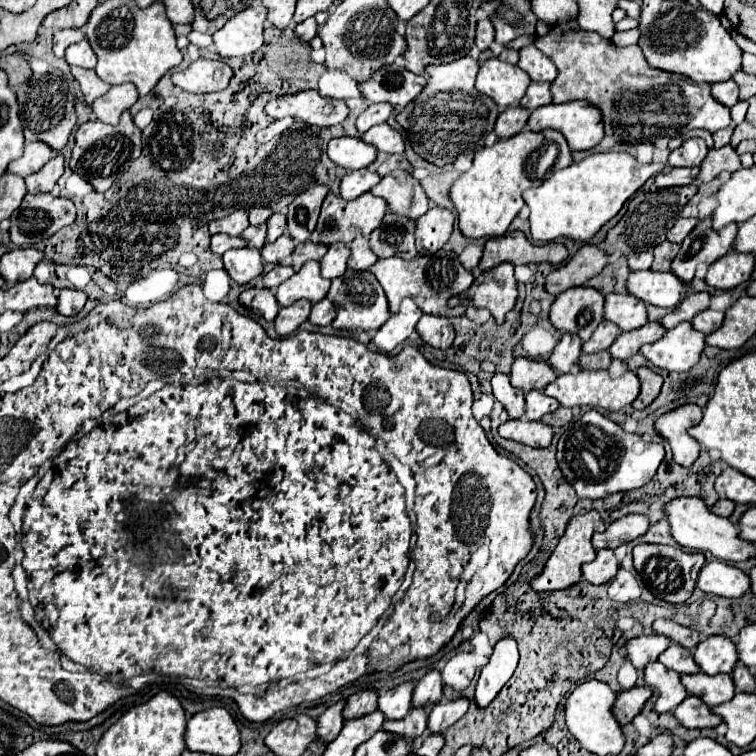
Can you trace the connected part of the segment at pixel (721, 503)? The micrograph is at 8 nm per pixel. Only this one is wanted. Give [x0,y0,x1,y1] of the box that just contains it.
[713,499,735,517]

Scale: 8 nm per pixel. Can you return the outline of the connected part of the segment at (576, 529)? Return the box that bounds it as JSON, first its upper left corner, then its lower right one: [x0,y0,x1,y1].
[531,511,607,593]

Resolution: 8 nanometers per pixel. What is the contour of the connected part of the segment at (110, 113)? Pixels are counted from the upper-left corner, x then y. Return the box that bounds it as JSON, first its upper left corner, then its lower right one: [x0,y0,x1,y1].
[93,83,137,125]

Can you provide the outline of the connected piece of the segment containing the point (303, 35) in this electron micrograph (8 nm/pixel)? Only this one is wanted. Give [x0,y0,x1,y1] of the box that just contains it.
[295,17,317,41]

